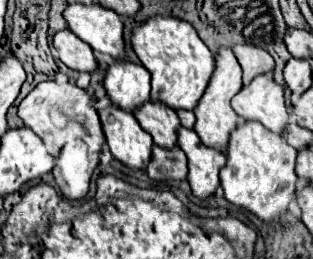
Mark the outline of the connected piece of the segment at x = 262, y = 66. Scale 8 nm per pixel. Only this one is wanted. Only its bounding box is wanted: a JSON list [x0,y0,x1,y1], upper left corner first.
[232,44,274,86]

